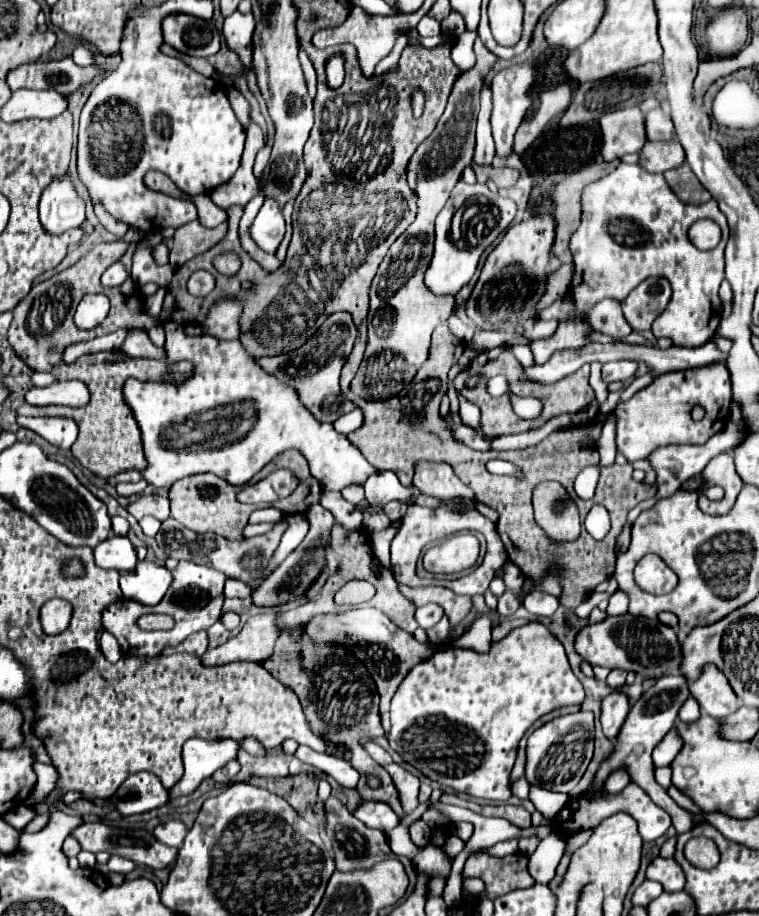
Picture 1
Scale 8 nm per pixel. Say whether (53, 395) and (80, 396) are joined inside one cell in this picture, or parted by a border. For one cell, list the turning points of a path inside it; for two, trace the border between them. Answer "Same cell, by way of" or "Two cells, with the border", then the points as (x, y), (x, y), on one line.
Same cell, by way of (67, 394)

